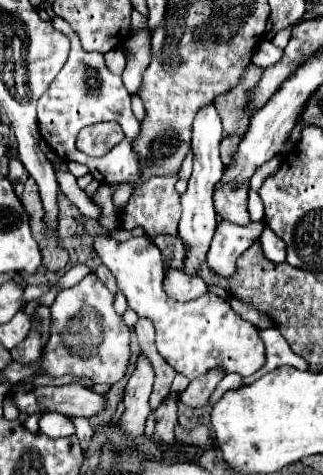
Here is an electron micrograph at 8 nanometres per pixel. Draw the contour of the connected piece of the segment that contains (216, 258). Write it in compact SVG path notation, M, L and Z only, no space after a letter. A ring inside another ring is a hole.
M221 220L215 228L215 236L207 254L207 266L215 274L231 278L235 274L237 258L251 246L253 240L259 238L265 226L264 222L250 222L246 226L239 226Z

